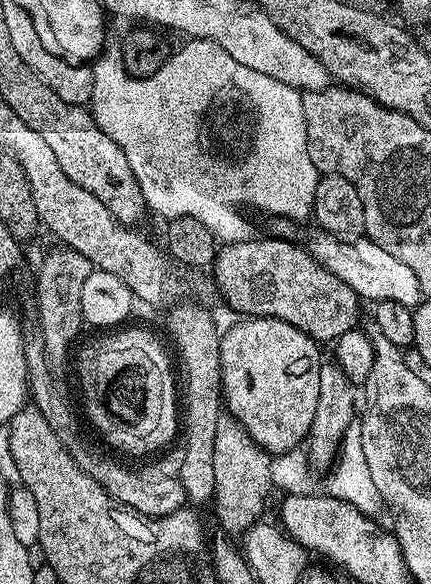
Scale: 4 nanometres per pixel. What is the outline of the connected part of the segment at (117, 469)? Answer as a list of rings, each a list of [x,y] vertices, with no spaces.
[[[29,334],[25,338],[24,354],[26,355],[26,365],[28,373],[28,397],[57,436],[58,441],[62,443],[64,450],[74,459],[75,465],[83,471],[84,474],[90,475],[94,481],[102,481],[114,495],[120,499],[140,507],[142,511],[148,513],[166,514],[176,513],[183,508],[187,502],[185,489],[177,476],[172,476],[158,471],[142,471],[140,469],[130,469],[124,465],[116,463],[112,458],[104,455],[92,444],[88,443],[83,435],[79,432],[80,425],[78,417],[74,411],[73,405],[68,399],[67,393],[61,385],[56,383],[52,375],[52,365],[45,357],[44,343],[37,334]]]

